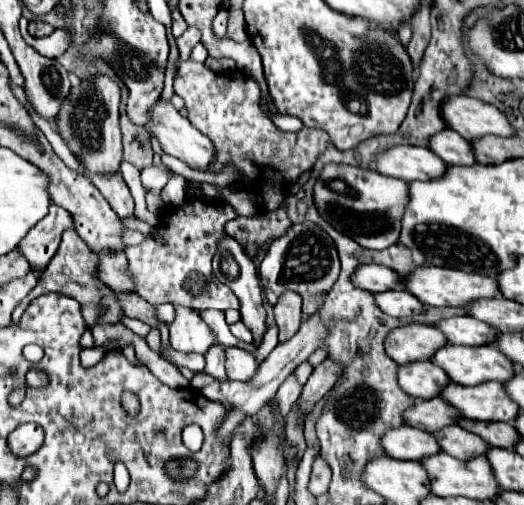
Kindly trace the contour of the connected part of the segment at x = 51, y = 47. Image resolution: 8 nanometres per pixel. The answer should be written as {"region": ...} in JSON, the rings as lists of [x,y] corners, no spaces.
{"region":[[[21,18],[21,34],[23,34],[25,42],[27,42],[29,46],[33,46],[35,50],[39,50],[43,56],[57,58],[57,56],[61,56],[61,54],[71,46],[73,36],[71,36],[71,32],[67,32],[65,28],[55,30],[51,36],[35,38],[35,36],[31,36],[31,34],[29,34],[27,26],[29,26],[29,20],[27,20],[27,18]]]}

